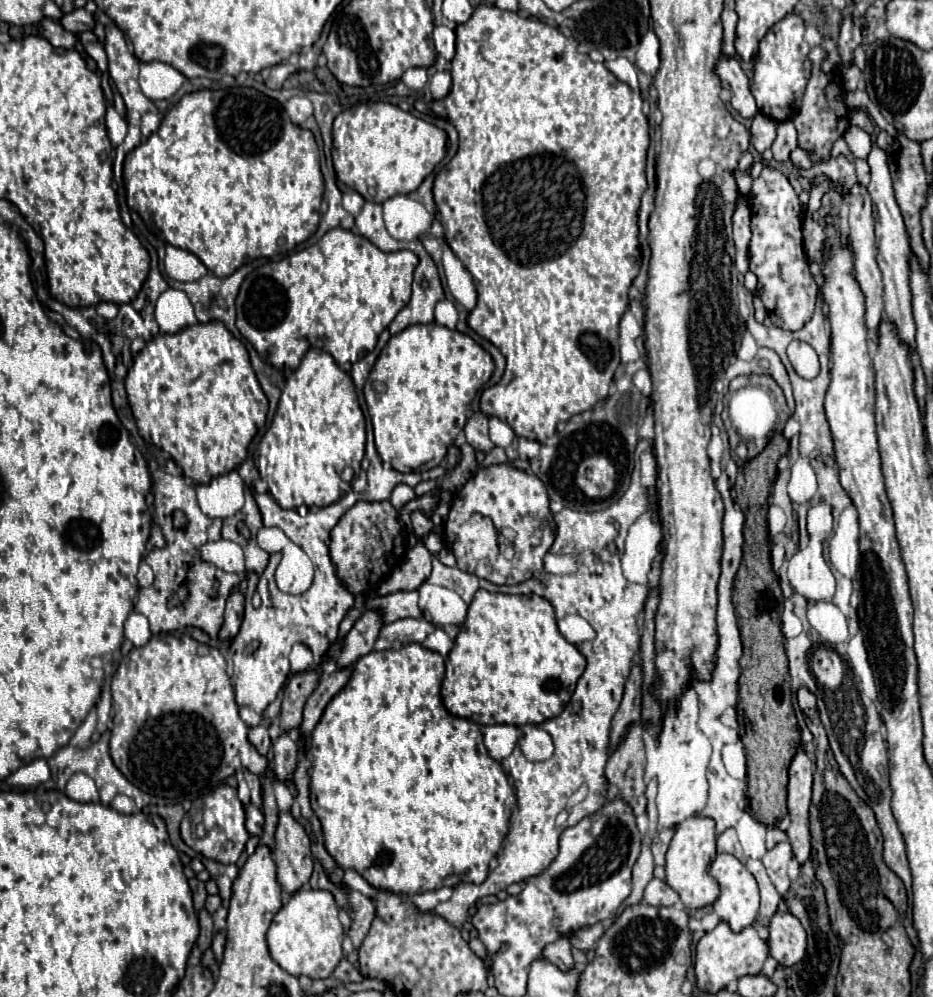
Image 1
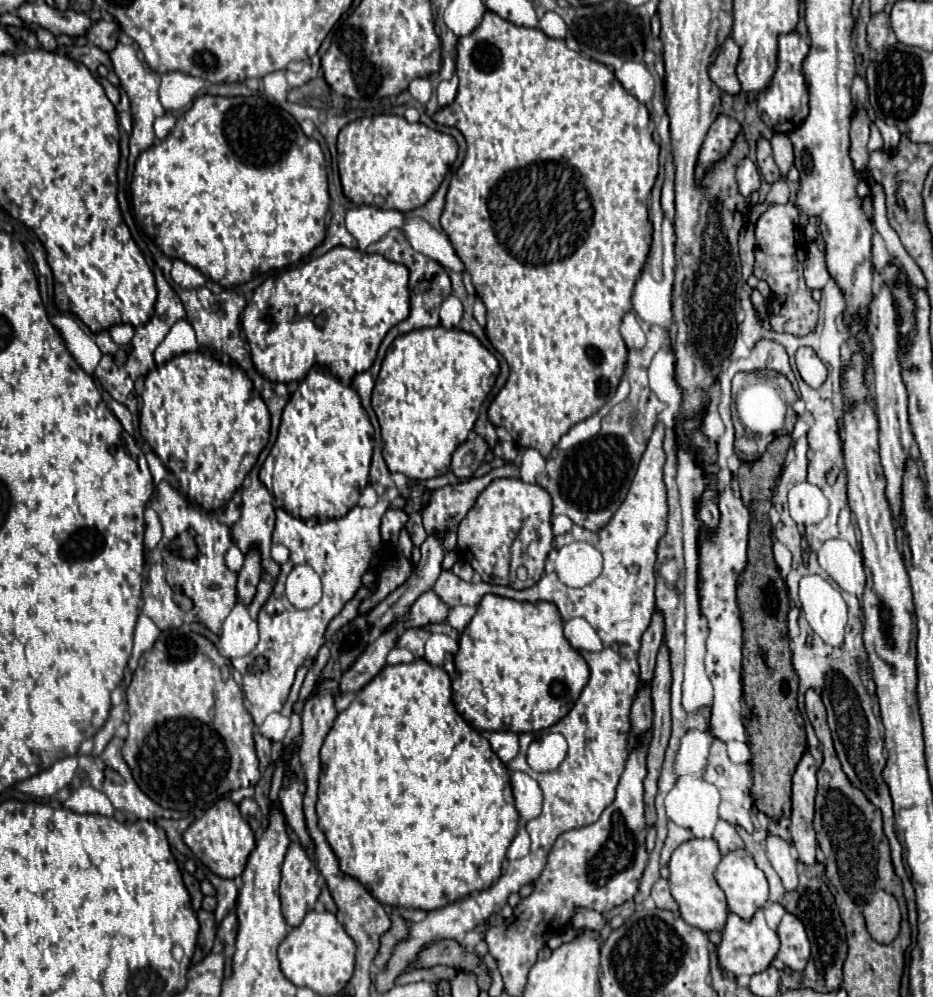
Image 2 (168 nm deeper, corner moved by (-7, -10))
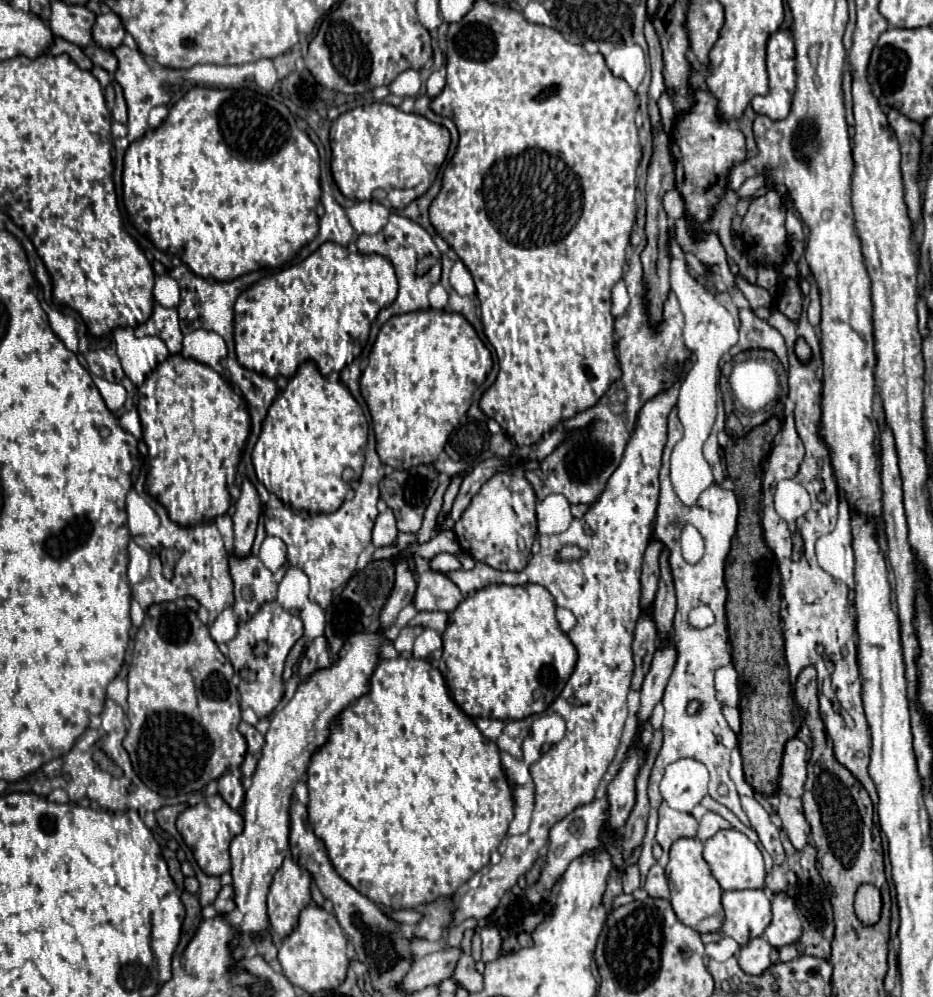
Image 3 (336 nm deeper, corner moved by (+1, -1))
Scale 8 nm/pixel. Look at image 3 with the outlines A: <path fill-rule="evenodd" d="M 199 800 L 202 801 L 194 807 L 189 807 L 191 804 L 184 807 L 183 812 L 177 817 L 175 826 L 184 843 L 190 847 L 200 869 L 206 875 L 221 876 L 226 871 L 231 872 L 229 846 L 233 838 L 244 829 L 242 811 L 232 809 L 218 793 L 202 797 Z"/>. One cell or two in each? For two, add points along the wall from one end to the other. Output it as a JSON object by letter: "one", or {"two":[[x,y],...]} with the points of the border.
{"A":"one"}

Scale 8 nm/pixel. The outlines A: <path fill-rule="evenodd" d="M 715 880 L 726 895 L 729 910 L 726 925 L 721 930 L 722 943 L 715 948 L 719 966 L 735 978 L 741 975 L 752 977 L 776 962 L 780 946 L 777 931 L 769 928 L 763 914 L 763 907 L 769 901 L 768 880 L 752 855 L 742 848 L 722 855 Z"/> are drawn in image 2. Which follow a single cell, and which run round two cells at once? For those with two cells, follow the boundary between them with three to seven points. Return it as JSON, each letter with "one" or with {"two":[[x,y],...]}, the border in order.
{"A":{"two":[[762,909],[759,908],[748,918],[742,918],[732,911],[729,912]]}}

